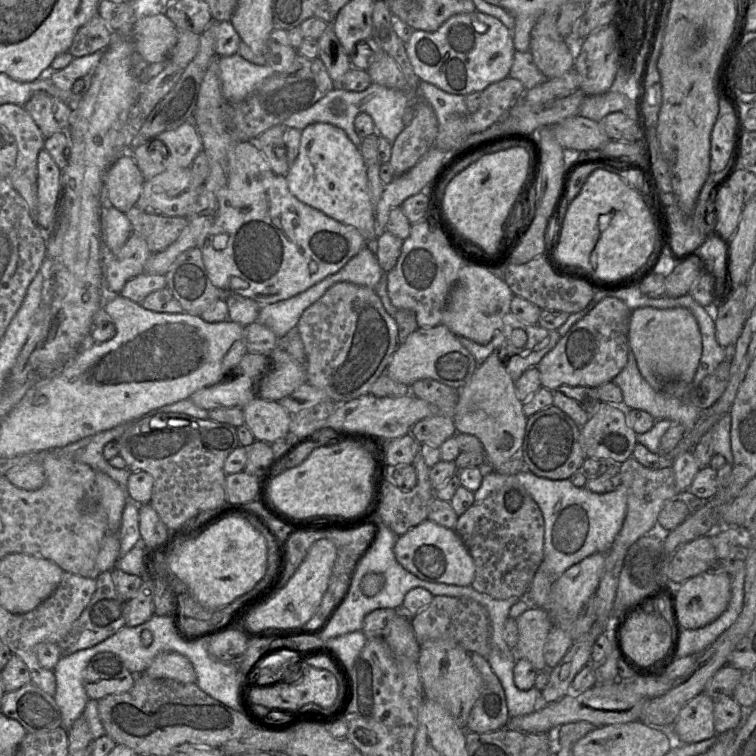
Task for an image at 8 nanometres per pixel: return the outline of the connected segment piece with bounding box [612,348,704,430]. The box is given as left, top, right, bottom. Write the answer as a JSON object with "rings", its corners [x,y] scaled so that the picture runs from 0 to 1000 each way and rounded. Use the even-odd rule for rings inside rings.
{"rings":[[[833,460],[827,485],[810,505],[823,517],[827,541],[852,542],[868,556],[896,558],[909,569],[915,569],[927,544],[931,542],[865,516],[847,493]]]}

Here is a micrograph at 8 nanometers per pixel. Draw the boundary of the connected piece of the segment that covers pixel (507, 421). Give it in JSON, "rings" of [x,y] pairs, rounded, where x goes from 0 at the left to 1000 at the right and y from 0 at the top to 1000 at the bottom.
{"rings":[[[653,464],[631,485],[622,503],[607,515],[599,552],[604,571],[630,577],[640,590],[643,614],[653,620],[689,598],[698,552],[683,521],[681,504],[673,497]]]}

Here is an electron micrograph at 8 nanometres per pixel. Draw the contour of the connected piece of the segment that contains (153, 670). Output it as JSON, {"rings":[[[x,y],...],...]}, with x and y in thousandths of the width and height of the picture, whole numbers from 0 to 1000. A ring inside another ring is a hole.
{"rings":[[[214,862],[190,889],[200,897],[224,898],[239,903],[258,903],[259,890],[254,877],[233,862]]]}

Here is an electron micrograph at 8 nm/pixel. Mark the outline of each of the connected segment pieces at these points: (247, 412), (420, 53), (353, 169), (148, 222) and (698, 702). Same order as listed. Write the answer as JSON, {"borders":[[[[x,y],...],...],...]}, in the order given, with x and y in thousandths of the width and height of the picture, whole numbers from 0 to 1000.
{"borders":[[[[339,525],[320,542],[324,562],[339,583],[360,587],[384,573],[385,548],[368,532]]],[[[631,13],[595,22],[574,42],[548,40],[537,57],[538,74],[557,107],[573,111],[591,123],[611,127],[638,122],[647,112],[672,102],[681,67],[677,41],[657,24]]],[[[414,163],[398,173],[393,209],[378,233],[384,254],[399,269],[472,303],[496,335],[497,294],[480,208],[458,176],[435,163]]],[[[176,272],[165,283],[176,308],[192,317],[201,335],[214,332],[231,320],[247,296],[245,287],[198,283],[181,272]]],[[[935,918],[913,926],[898,942],[890,963],[906,984],[925,983],[944,975],[944,930]]]]}

